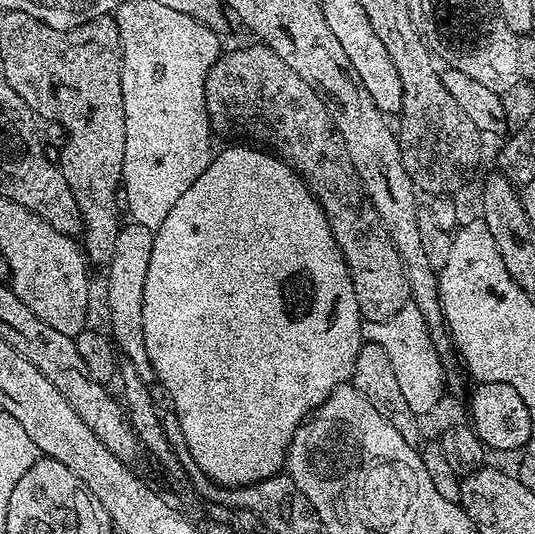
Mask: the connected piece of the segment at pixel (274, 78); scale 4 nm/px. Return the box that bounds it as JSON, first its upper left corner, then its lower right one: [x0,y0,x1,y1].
[206,44,411,321]

